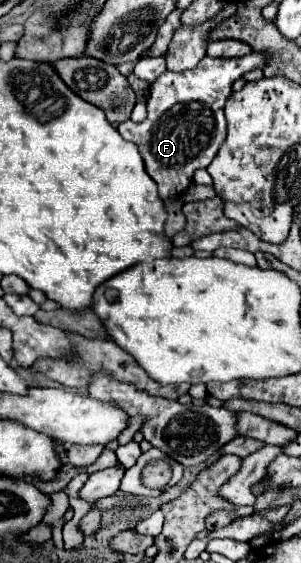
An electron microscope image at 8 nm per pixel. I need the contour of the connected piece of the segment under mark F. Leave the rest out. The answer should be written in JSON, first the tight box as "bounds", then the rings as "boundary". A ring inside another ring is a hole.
{"bounds":[118,52,268,200],"boundary":[[[250,52],[244,58],[204,58],[196,68],[186,72],[166,70],[150,86],[148,116],[144,122],[122,122],[118,132],[124,140],[134,142],[146,164],[148,176],[158,184],[162,200],[180,196],[198,168],[206,168],[226,138],[224,104],[232,84],[250,70],[262,70],[268,64],[268,52]]]}

